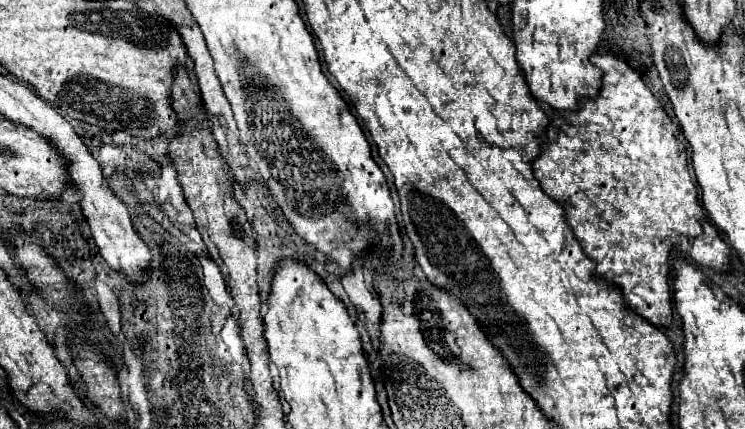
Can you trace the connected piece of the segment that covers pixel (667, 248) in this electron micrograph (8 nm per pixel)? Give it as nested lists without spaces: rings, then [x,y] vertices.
[[[593,54],[591,64],[599,66],[603,70],[603,84],[601,84],[597,96],[581,98],[579,108],[573,110],[573,112],[553,112],[553,118],[557,120],[557,128],[559,128],[557,142],[553,142],[549,138],[541,140],[541,152],[533,160],[533,172],[535,172],[535,178],[539,180],[543,192],[547,196],[555,198],[555,202],[563,204],[567,224],[573,228],[575,238],[579,240],[583,252],[597,264],[595,276],[605,280],[605,282],[609,282],[609,284],[615,284],[617,288],[621,288],[623,298],[627,300],[627,306],[633,312],[641,314],[645,320],[649,320],[655,326],[667,326],[667,324],[671,324],[671,318],[673,318],[671,316],[671,292],[669,292],[669,286],[667,286],[669,260],[671,260],[673,252],[679,252],[679,254],[687,256],[689,260],[693,260],[699,266],[711,266],[717,272],[727,272],[729,270],[729,246],[719,238],[717,228],[705,218],[705,212],[703,212],[703,208],[701,208],[701,204],[697,200],[697,188],[695,188],[695,184],[693,184],[693,180],[689,176],[689,166],[687,166],[687,146],[685,146],[683,138],[679,138],[679,126],[667,116],[667,112],[663,110],[659,100],[645,86],[640,73],[631,68],[631,66],[627,66],[625,62],[609,56],[609,54]]]

